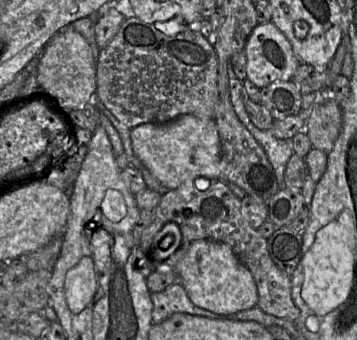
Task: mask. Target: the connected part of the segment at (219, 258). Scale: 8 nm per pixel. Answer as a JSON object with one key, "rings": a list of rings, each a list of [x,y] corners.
{"rings":[[[205,239],[193,241],[178,261],[175,272],[189,299],[199,308],[229,315],[257,306],[258,291],[253,275],[225,243]]]}

